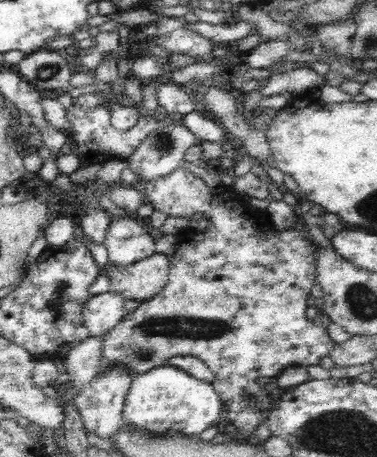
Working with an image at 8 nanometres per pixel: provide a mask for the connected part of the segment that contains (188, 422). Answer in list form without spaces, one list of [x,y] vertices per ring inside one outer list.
[[[179,366],[153,368],[141,376],[133,376],[125,396],[123,422],[131,436],[145,434],[157,440],[197,438],[213,426],[221,426],[221,396],[213,384],[203,382]]]

